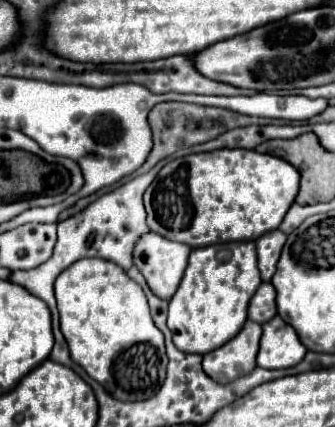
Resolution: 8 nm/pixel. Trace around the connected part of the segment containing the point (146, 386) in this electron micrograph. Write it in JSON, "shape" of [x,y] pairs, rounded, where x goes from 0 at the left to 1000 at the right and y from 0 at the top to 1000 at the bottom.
{"shape":[[[254,604],[242,614],[224,614],[200,632],[188,632],[188,642],[176,642],[164,660],[164,698],[182,778],[200,796],[212,843],[236,852],[278,890],[290,890],[337,932],[355,932],[361,941],[409,941],[439,937],[481,913],[487,890],[499,881],[499,829],[487,782],[457,759],[439,698],[421,670],[397,660],[367,628],[296,604]]]}

